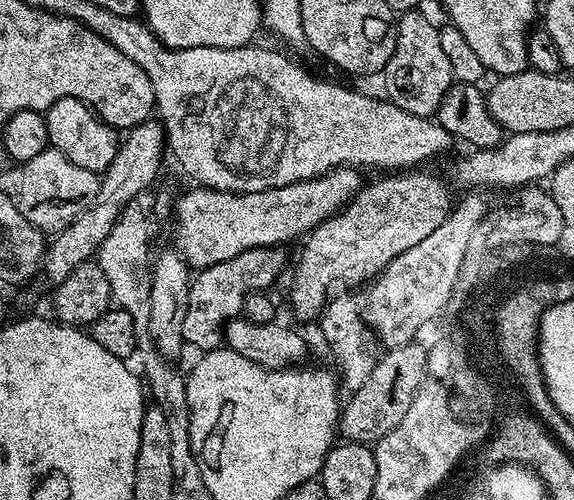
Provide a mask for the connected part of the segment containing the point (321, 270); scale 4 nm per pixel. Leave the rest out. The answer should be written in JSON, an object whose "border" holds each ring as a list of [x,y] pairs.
{"border":[[[404,169],[399,173],[388,173],[385,179],[376,179],[372,184],[361,186],[355,197],[344,204],[336,214],[325,219],[303,240],[304,248],[300,251],[300,260],[296,263],[296,272],[292,275],[292,292],[288,299],[292,302],[292,311],[300,319],[319,320],[330,299],[330,292],[335,283],[345,283],[345,288],[352,289],[355,283],[363,279],[371,280],[384,270],[394,257],[406,253],[406,249],[414,249],[418,241],[430,237],[438,225],[448,220],[454,207],[454,198],[448,187],[432,171],[428,169]]]}

